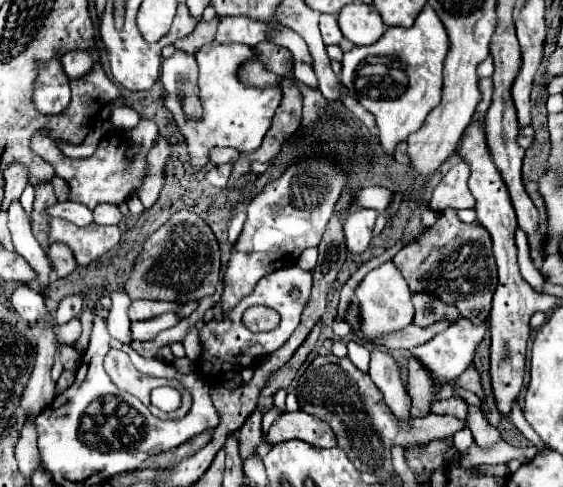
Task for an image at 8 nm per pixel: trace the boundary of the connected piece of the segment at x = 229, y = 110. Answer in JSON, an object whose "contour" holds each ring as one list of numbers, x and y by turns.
{"contour":[[212,41,196,53,196,61,200,67,198,75,198,87,200,87,200,101,204,107,202,119,198,121,186,121,182,115,182,103,180,95,168,95,166,105,172,111,180,133,186,139,192,165,196,169,204,167,208,163,208,153,212,147,234,147,238,151,256,151,262,143,264,133,268,131,274,111,282,99,282,91,276,87,248,87,240,83,238,79,238,67,252,59,252,49,248,45,232,43,232,45,220,45,218,41]]}

